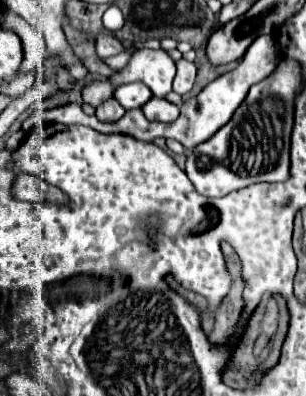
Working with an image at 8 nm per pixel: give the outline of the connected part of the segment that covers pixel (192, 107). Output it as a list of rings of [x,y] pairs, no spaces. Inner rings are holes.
[[[261,35],[257,37],[251,47],[247,49],[247,53],[243,55],[243,59],[239,61],[239,65],[229,71],[229,73],[223,73],[221,77],[217,77],[213,83],[209,83],[197,97],[191,97],[187,99],[183,105],[181,105],[181,115],[177,121],[173,123],[151,123],[145,119],[143,111],[141,109],[131,109],[127,111],[119,121],[115,123],[103,123],[99,121],[97,117],[89,117],[83,113],[83,109],[77,105],[77,103],[69,103],[65,107],[57,107],[57,109],[47,109],[47,111],[35,111],[25,123],[23,123],[23,129],[29,131],[33,125],[39,123],[39,119],[43,121],[59,121],[63,125],[87,125],[87,127],[93,127],[97,129],[99,133],[121,133],[121,135],[131,135],[139,141],[145,141],[145,143],[151,143],[157,137],[164,137],[165,139],[177,139],[183,147],[187,149],[193,149],[197,147],[199,143],[205,143],[205,139],[211,139],[233,115],[233,111],[243,103],[247,91],[251,85],[263,81],[265,77],[269,77],[273,73],[273,69],[277,67],[281,59],[281,47],[277,45],[275,37],[271,35]]]

